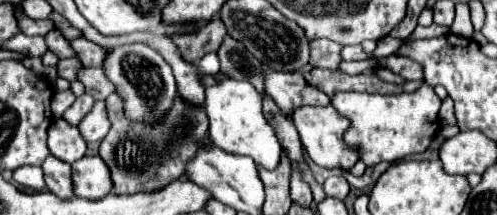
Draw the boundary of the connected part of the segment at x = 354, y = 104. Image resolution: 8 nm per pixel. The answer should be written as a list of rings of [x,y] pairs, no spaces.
[[[423,83],[413,93],[401,95],[371,95],[371,93],[339,92],[331,99],[333,107],[351,119],[351,127],[345,133],[345,141],[359,145],[361,161],[367,165],[377,165],[381,161],[395,161],[407,155],[423,153],[431,139],[439,131],[439,107],[441,99],[435,95],[433,87]]]

